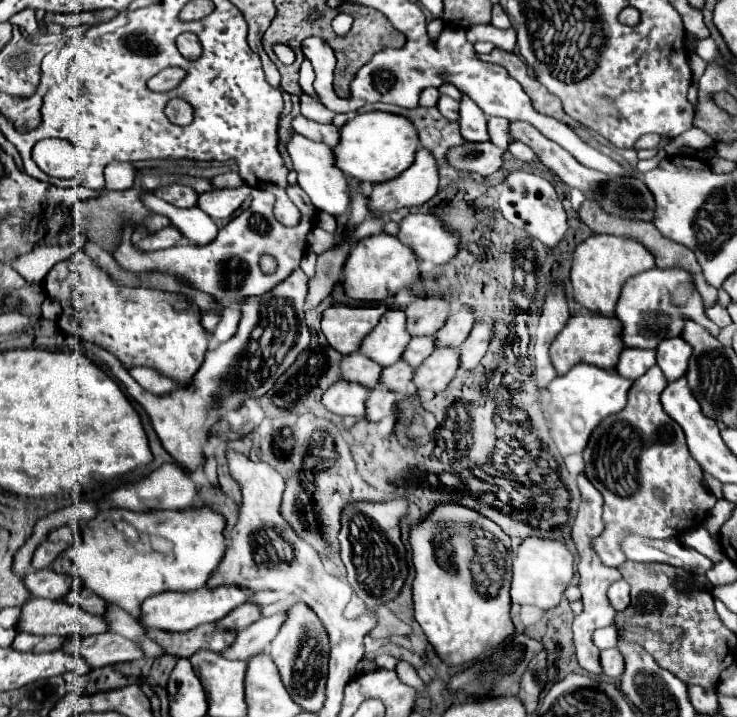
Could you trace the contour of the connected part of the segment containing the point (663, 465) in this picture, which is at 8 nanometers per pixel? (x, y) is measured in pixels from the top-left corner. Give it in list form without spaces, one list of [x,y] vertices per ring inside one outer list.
[[[653,366],[641,378],[637,378],[631,386],[627,406],[623,408],[623,412],[617,412],[615,416],[605,418],[591,434],[589,444],[583,452],[585,474],[605,498],[605,506],[603,506],[605,530],[593,542],[605,566],[619,566],[627,560],[623,556],[623,550],[619,548],[623,536],[629,536],[629,534],[637,534],[645,538],[679,536],[687,530],[703,526],[705,518],[709,516],[711,508],[717,502],[717,498],[703,484],[703,470],[699,468],[699,464],[695,464],[695,458],[689,454],[683,430],[663,412],[659,396],[665,390],[665,386],[667,386],[667,378],[657,366]]]

